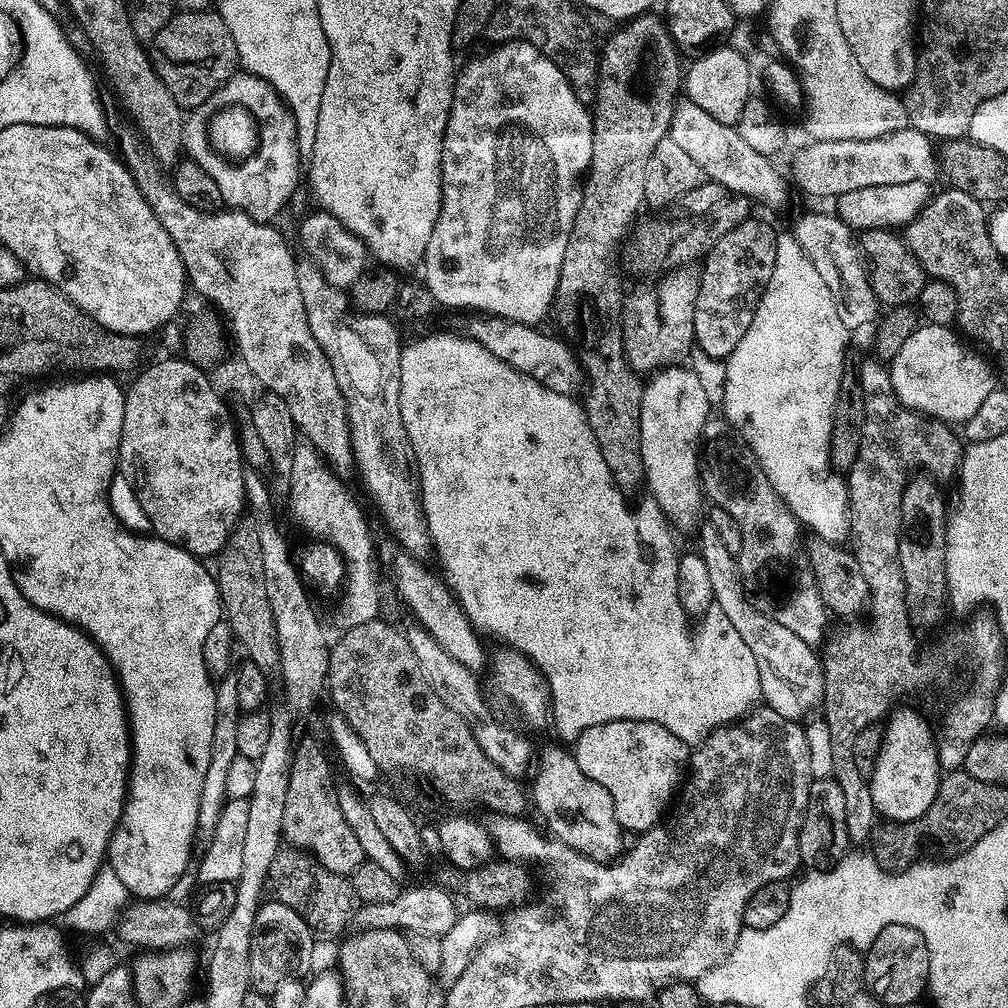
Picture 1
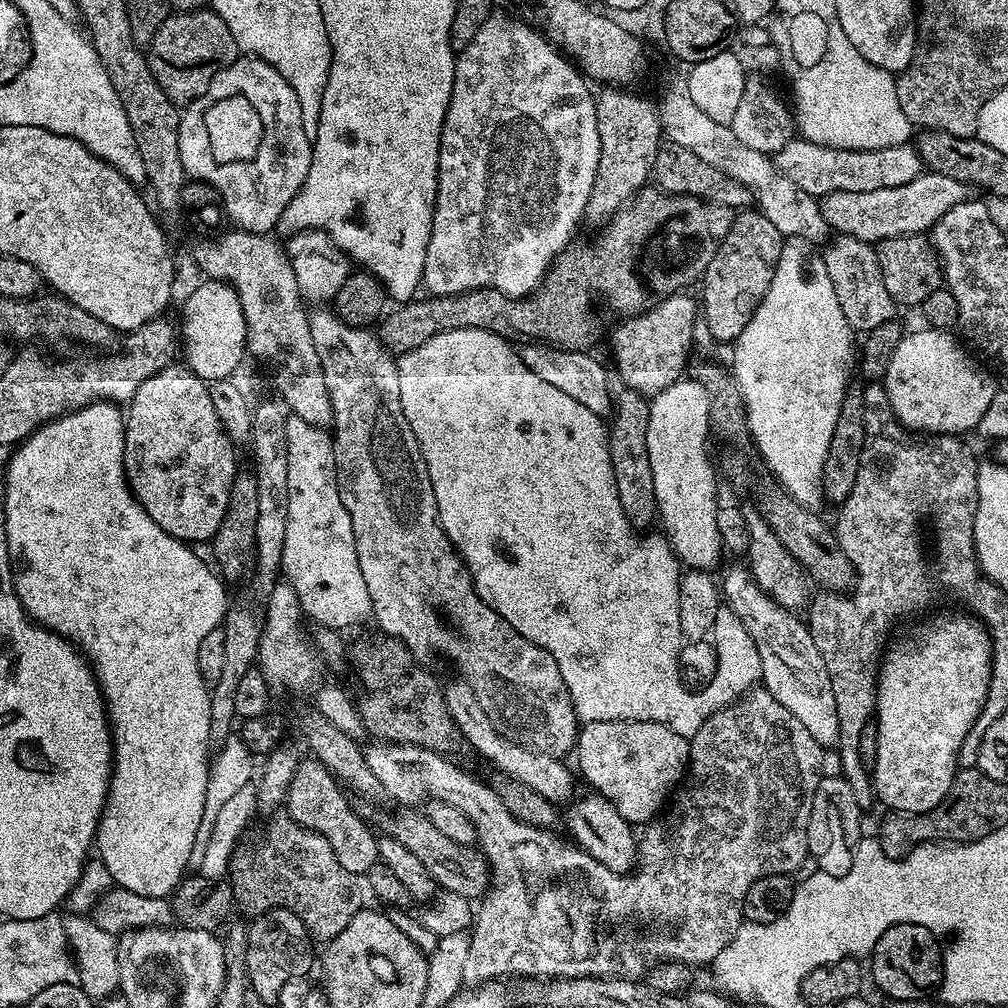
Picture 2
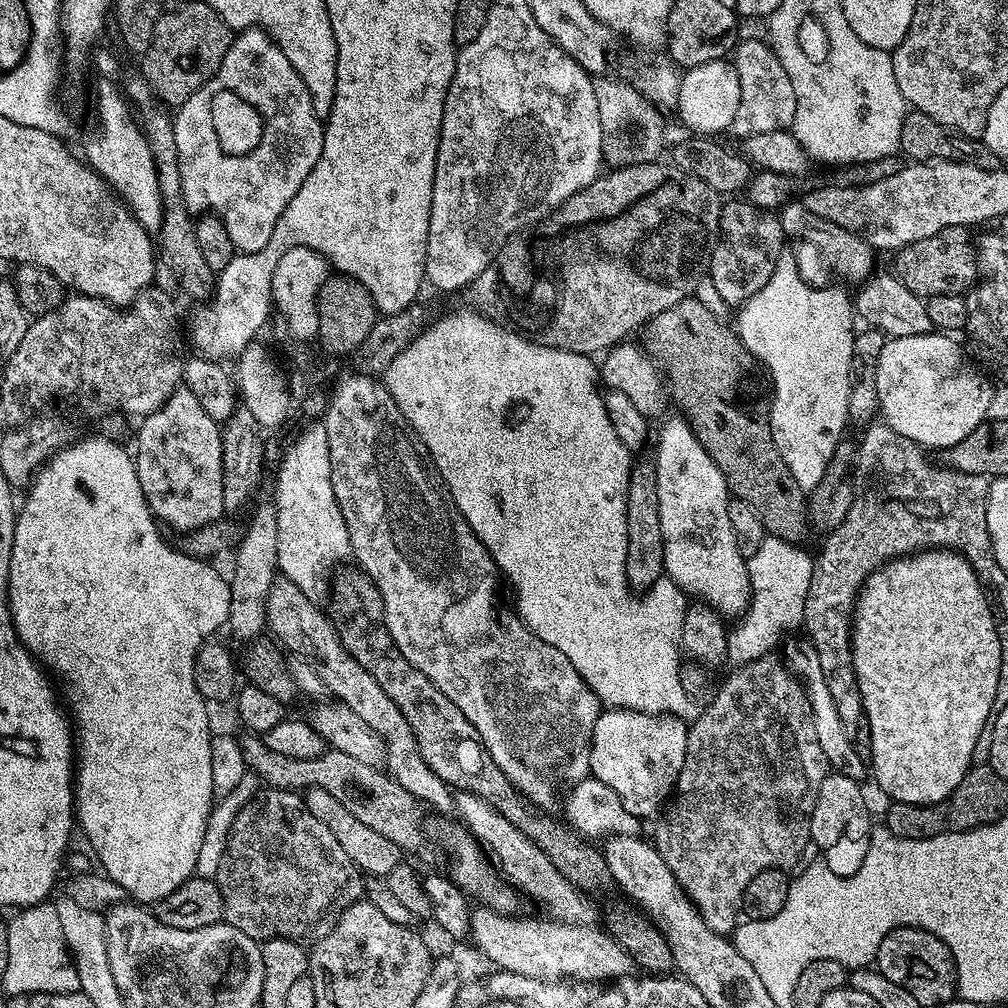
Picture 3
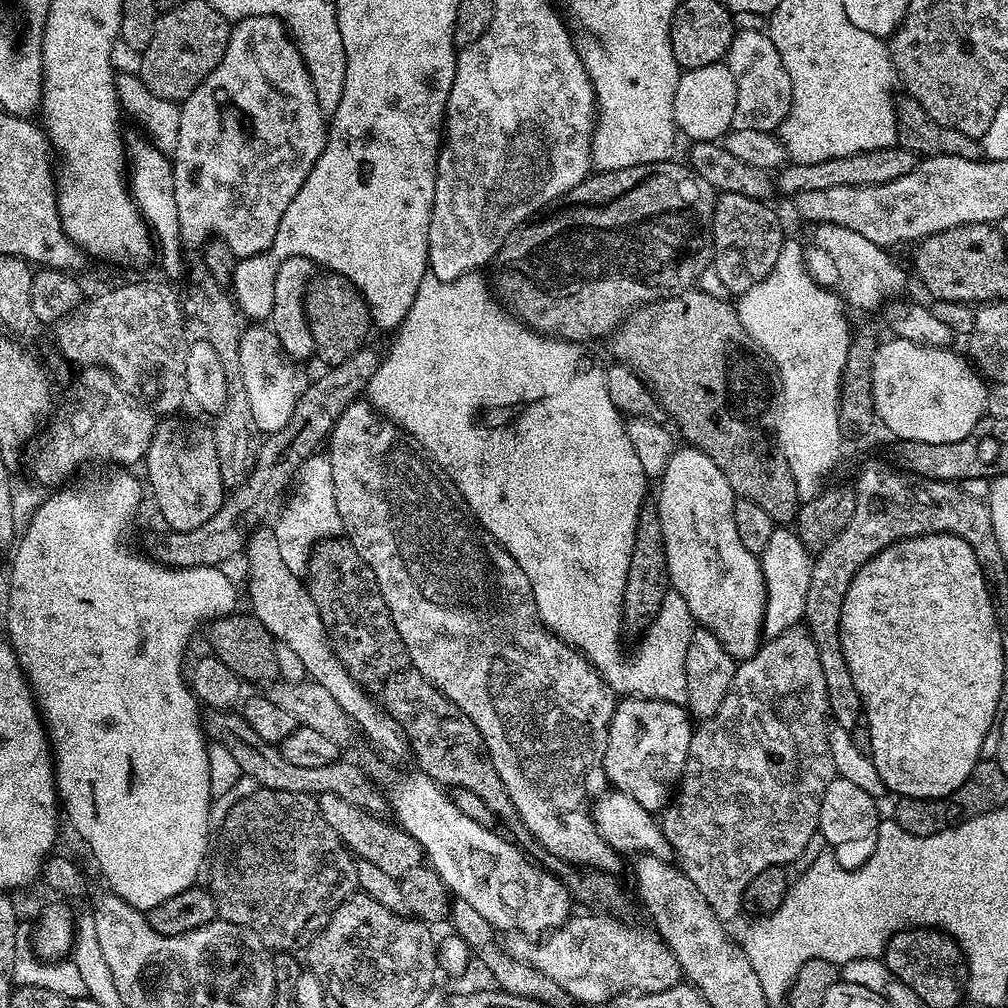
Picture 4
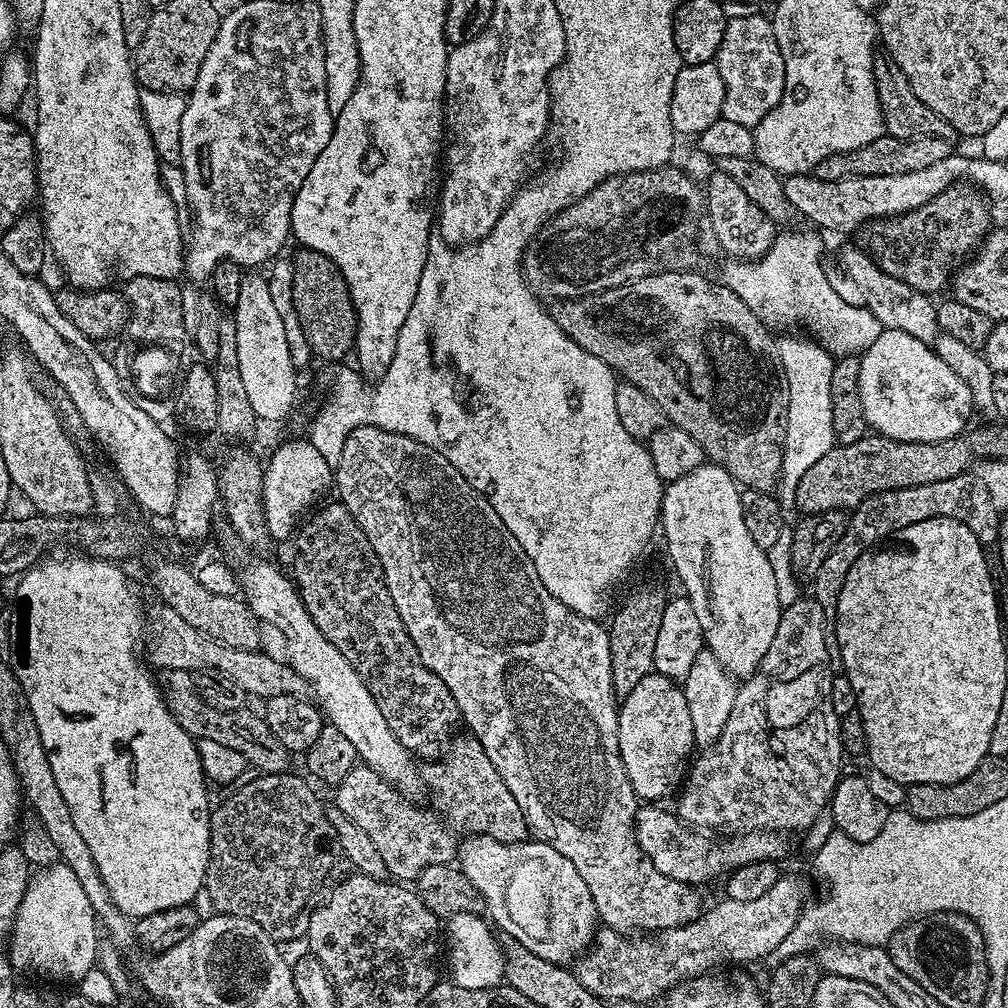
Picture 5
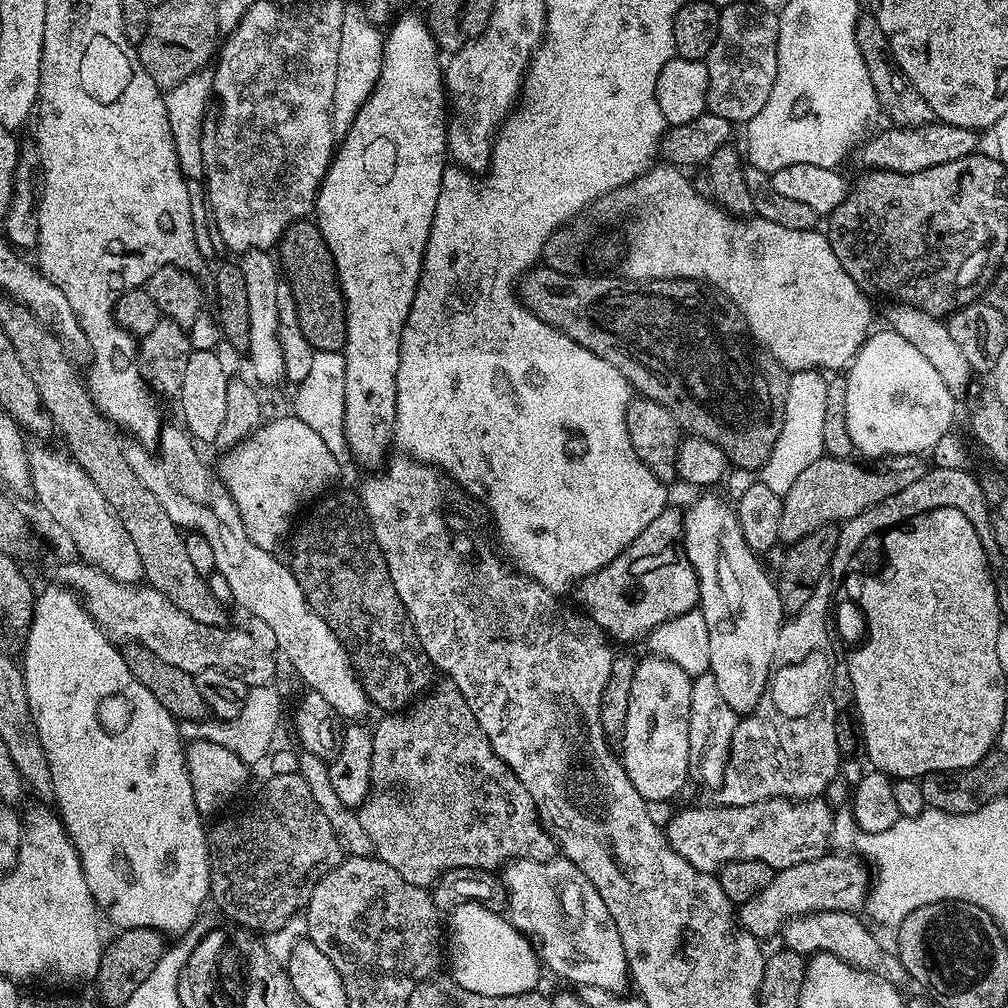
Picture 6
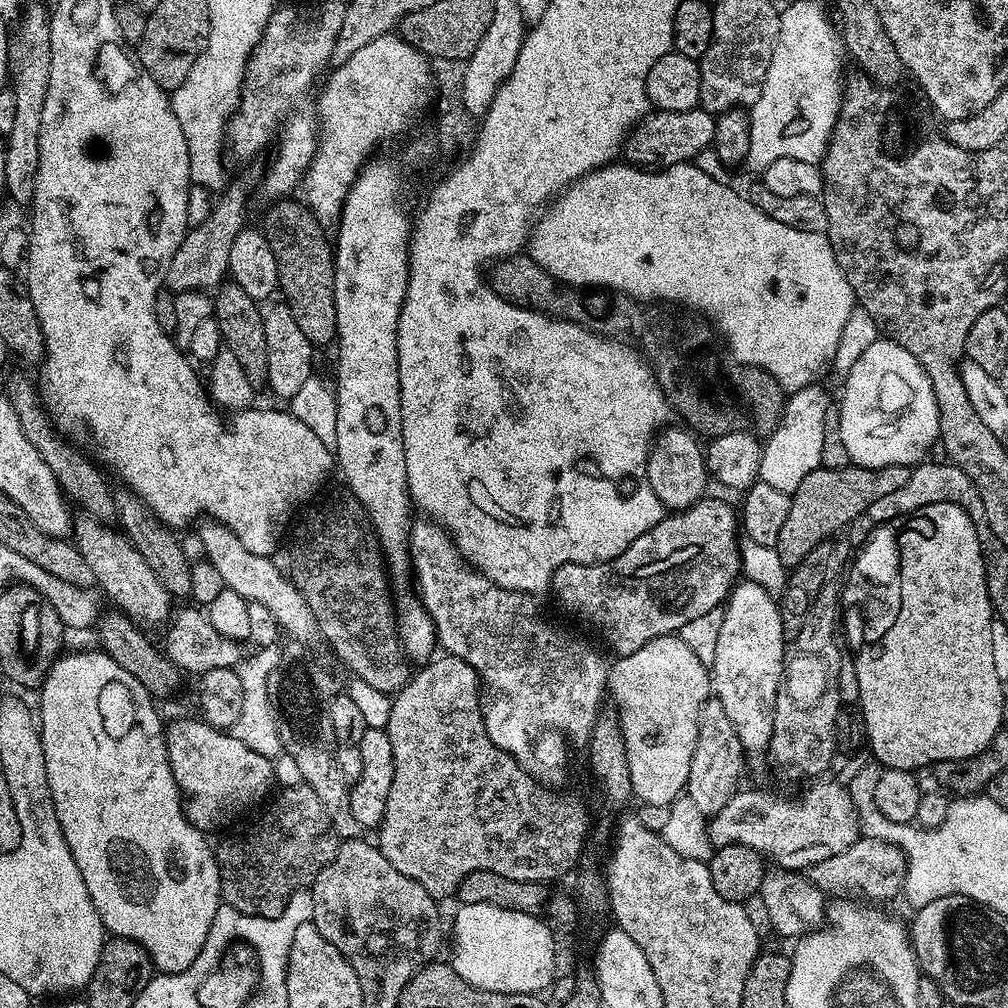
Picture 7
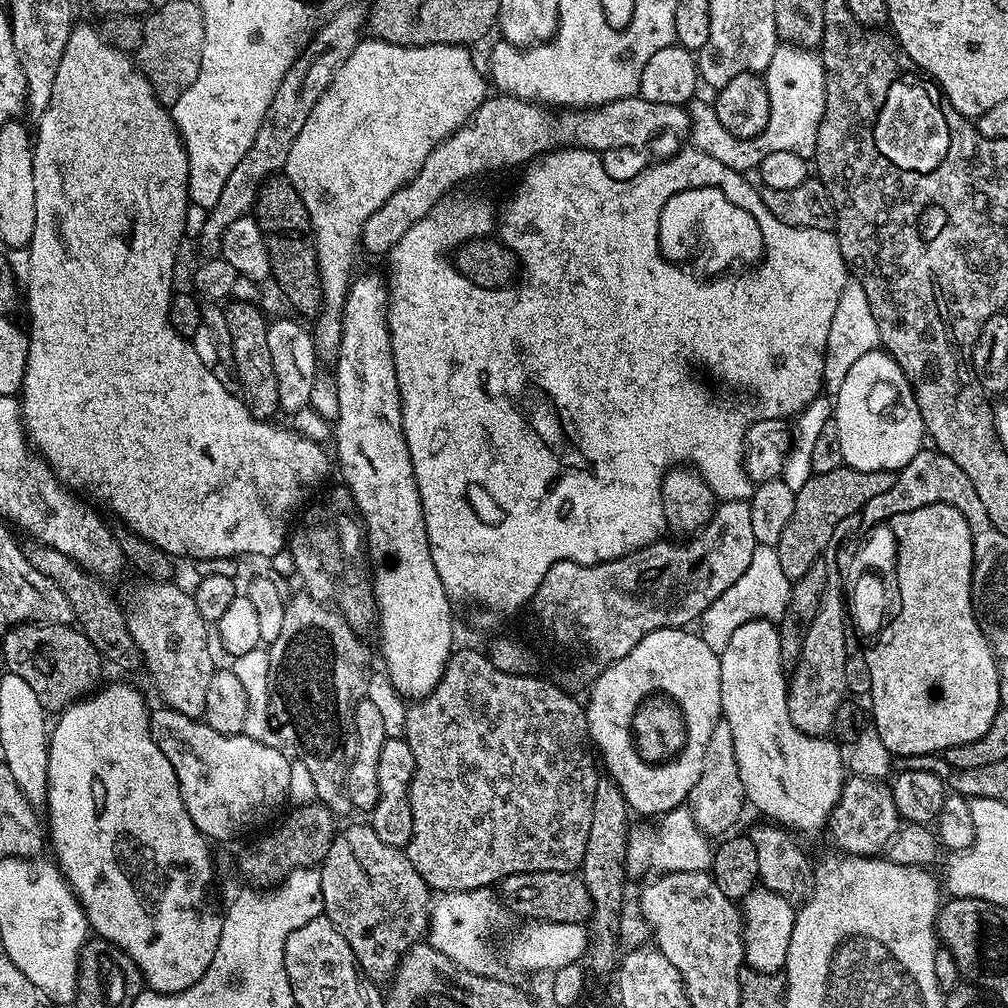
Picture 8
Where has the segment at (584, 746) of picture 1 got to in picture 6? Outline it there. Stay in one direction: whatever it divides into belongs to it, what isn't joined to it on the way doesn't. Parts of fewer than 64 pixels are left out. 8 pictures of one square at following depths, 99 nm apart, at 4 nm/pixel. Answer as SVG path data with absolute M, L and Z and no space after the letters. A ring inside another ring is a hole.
M655 654L649 655L649 660L641 659L637 663L634 670L634 682L630 682L630 710L626 714L626 730L624 731L624 739L622 741L622 763L626 774L630 778L630 782L634 782L634 790L638 790L642 794L642 798L649 802L655 800L668 800L672 796L672 792L676 792L680 788L680 784L689 783L690 777L688 774L688 690L690 687L690 678L685 672L681 672L677 664L672 664L671 661L665 660L662 656Z

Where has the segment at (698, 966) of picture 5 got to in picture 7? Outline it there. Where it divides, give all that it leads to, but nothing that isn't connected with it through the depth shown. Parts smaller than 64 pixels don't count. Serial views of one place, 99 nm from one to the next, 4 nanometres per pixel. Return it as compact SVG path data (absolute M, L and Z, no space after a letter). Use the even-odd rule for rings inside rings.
M861 836L853 846L840 854L813 864L808 870L808 877L825 895L844 896L850 893L872 902L880 902L876 900L890 900L903 891L907 869L904 852L896 844L874 839L873 836Z

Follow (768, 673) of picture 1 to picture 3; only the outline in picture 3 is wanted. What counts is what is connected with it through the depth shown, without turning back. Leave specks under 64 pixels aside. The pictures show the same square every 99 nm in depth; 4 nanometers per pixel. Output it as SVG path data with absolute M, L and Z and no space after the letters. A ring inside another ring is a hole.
M800 638L800 640L790 641L785 646L784 652L788 655L787 667L802 681L804 693L808 696L808 705L812 707L814 734L818 734L818 746L822 746L822 754L828 759L829 769L835 770L841 776L849 776L854 781L863 781L864 772L866 776L866 762L858 758L858 750L853 737L838 719L838 709L834 706L834 698L830 698L826 678L822 678L822 666L818 663L818 650L814 650L814 646L807 638Z

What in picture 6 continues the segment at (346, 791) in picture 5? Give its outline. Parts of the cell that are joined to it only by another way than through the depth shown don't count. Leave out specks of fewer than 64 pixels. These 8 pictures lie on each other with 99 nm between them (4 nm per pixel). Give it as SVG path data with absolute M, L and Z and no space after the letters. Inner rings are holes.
M437 683L407 710L381 715L376 728L371 729L372 789L358 815L370 834L375 855L419 888L428 888L441 874L455 868L496 870L513 860L553 859L558 845L541 824L530 790L494 754L458 686L443 683Z

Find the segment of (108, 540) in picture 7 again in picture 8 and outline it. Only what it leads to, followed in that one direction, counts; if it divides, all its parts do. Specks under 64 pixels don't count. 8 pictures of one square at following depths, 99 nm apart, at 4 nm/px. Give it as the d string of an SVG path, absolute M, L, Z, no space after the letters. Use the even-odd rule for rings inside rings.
M144 582L144 585L132 596L132 605L127 605L128 629L130 638L134 638L140 652L143 667L148 667L150 683L163 698L165 705L187 716L203 717L206 706L206 690L210 687L210 678L214 671L212 652L208 649L209 621L198 614L196 597L191 591L183 592L176 582Z

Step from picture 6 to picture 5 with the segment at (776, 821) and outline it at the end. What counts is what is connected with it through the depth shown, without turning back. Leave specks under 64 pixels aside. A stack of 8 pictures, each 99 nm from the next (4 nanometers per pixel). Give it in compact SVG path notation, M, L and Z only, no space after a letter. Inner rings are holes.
M640 806L636 810L636 840L640 848L654 862L654 866L666 878L674 878L683 884L701 886L715 876L723 877L738 866L746 866L759 860L783 861L788 844L779 832L741 832L729 835L729 840L711 840L711 835L701 834L685 825L679 815L663 812L660 806Z

